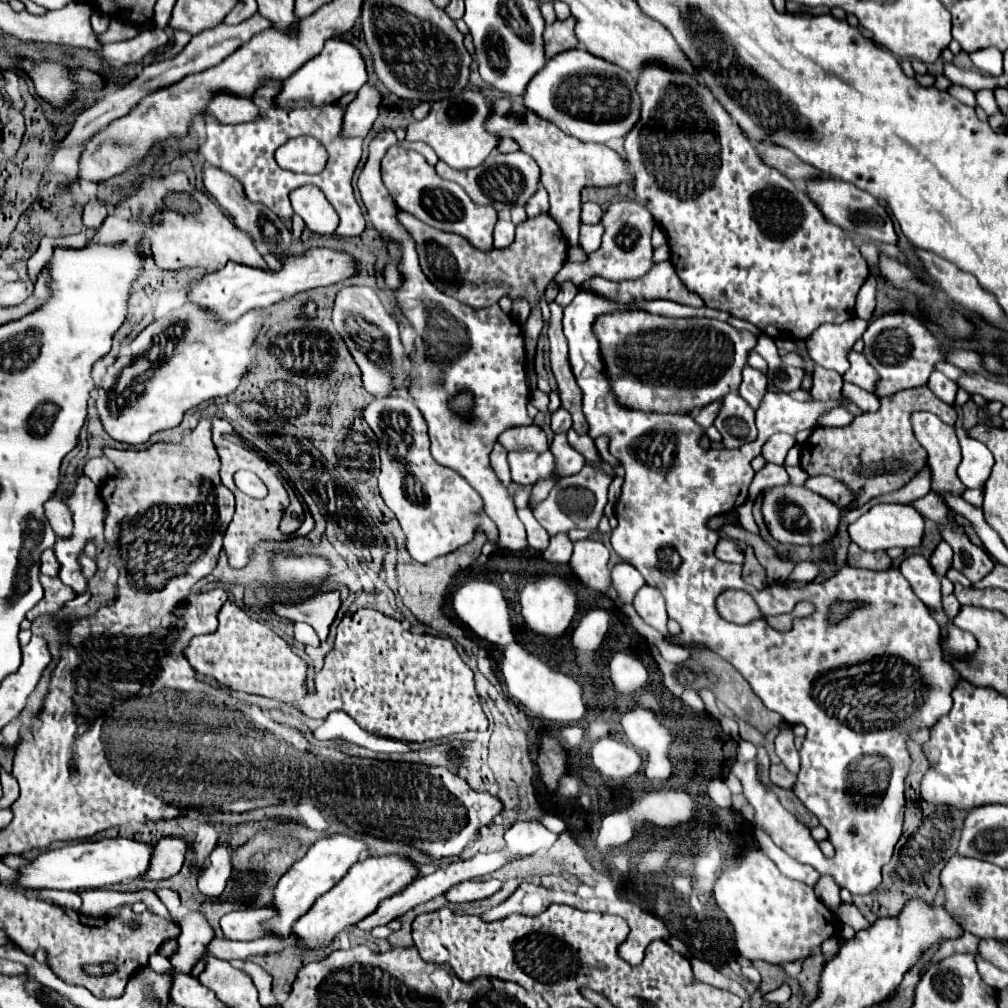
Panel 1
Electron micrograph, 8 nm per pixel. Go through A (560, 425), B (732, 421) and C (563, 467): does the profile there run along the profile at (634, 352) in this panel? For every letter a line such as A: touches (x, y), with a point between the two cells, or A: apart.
A: apart
B: touches (728, 393)
C: apart

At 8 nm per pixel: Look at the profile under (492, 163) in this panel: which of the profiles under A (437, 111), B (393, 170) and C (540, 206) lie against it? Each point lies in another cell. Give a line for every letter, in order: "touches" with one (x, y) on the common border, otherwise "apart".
A: touches (463, 168)
B: touches (463, 189)
C: touches (533, 194)

